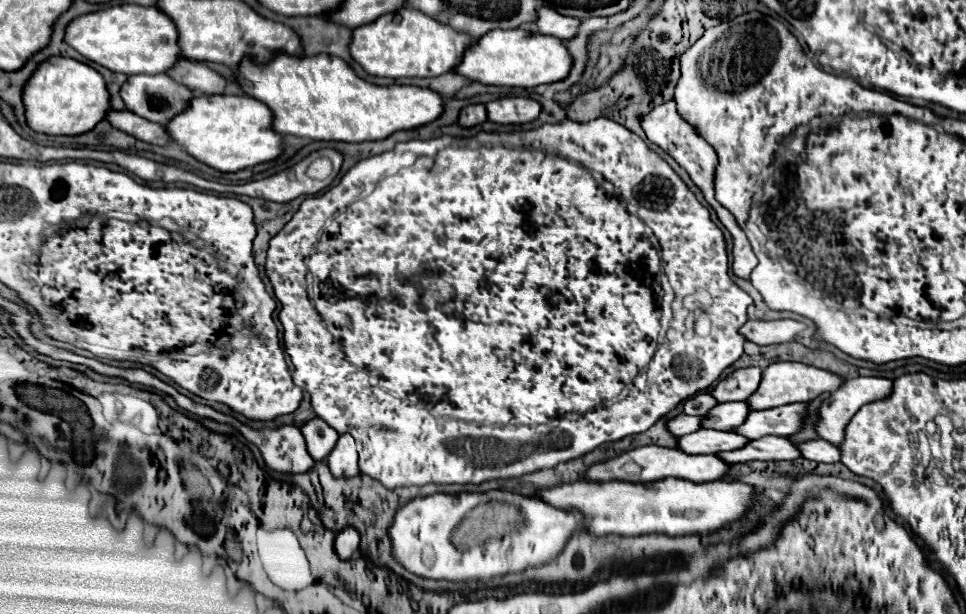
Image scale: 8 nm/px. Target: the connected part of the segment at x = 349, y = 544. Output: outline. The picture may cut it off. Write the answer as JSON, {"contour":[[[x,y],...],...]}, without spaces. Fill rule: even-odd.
{"contour":[[[346,527],[344,531],[340,531],[340,533],[336,535],[336,541],[334,541],[336,555],[338,555],[342,561],[352,559],[352,555],[356,555],[356,551],[358,551],[358,543],[360,543],[358,531],[352,529],[352,527]]]}

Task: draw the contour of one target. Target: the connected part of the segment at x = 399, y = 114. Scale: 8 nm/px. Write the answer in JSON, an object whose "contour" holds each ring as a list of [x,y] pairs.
{"contour":[[[324,53],[314,57],[278,55],[270,65],[260,67],[246,59],[238,67],[238,83],[248,95],[272,109],[274,131],[314,141],[378,141],[396,131],[410,131],[432,123],[444,111],[440,93],[432,89],[416,85],[372,85],[360,79],[346,61]]]}

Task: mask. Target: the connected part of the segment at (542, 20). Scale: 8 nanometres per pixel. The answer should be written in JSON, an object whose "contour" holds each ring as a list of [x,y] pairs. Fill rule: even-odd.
{"contour":[[[540,7],[536,25],[538,25],[538,31],[542,35],[554,35],[554,37],[558,37],[562,41],[568,41],[568,39],[578,35],[580,21],[572,19],[572,17],[564,17],[564,15],[556,13],[554,9]]]}

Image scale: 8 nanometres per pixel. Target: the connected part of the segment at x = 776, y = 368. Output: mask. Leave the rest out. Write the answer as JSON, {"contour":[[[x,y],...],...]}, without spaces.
{"contour":[[[792,361],[772,363],[770,367],[764,369],[762,381],[760,381],[760,387],[756,389],[756,393],[752,393],[752,397],[748,397],[748,409],[764,411],[764,409],[780,407],[780,405],[790,405],[790,403],[808,403],[808,401],[816,399],[822,393],[836,391],[842,385],[842,381],[844,381],[842,377],[838,377],[830,371],[816,369],[812,365],[792,363]]]}

